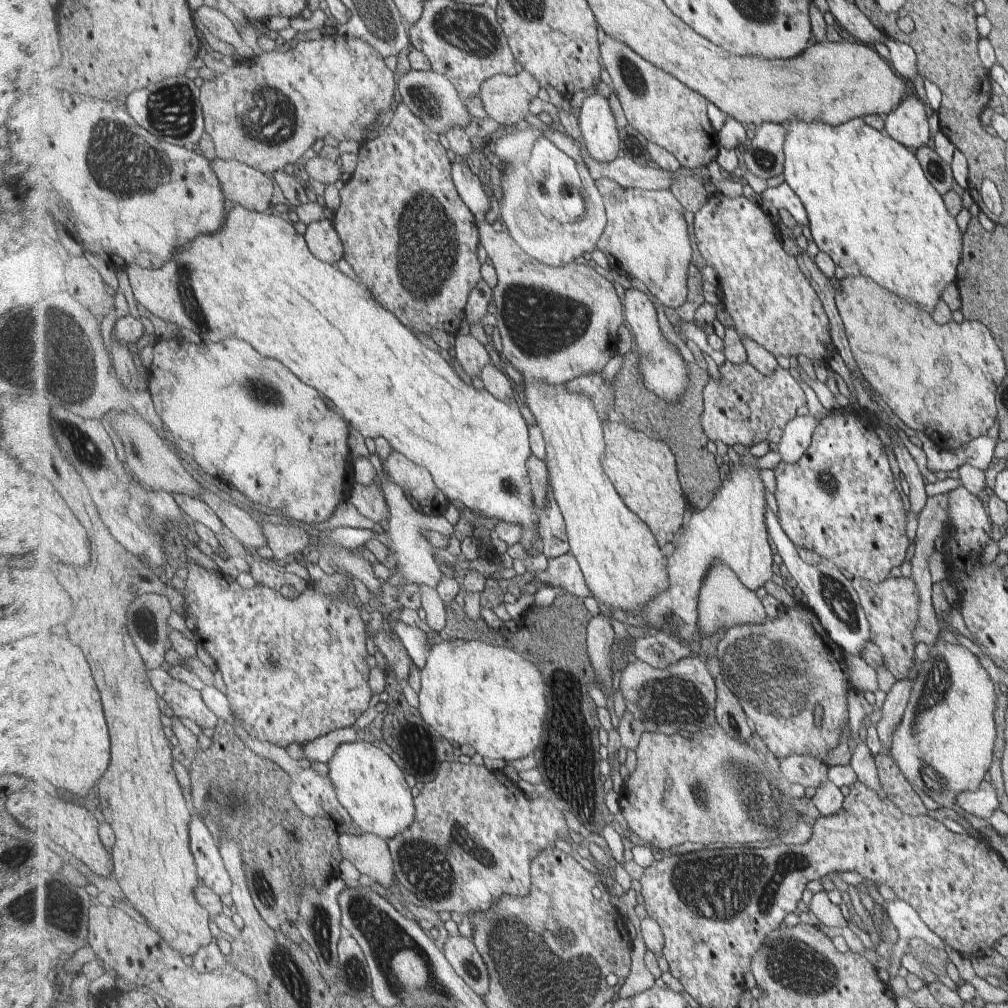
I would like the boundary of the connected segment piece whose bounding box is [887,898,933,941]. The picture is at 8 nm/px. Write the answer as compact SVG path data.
M900 898L887 901L887 914L892 924L900 931L900 934L910 941L916 940L918 934L932 934L933 932L922 922L918 912Z

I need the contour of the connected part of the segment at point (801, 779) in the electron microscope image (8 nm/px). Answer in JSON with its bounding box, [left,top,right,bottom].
[780,754,833,789]

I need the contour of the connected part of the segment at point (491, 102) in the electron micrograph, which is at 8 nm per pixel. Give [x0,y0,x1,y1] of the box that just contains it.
[480,68,542,126]

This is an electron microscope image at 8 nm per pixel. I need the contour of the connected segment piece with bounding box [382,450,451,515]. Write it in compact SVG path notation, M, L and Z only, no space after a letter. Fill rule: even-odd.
M396 450L382 462L390 480L404 488L406 496L420 512L430 515L446 514L451 501L436 484L434 474L426 466Z

